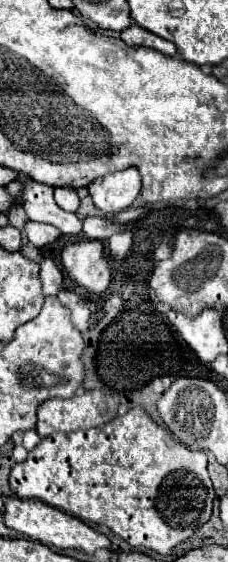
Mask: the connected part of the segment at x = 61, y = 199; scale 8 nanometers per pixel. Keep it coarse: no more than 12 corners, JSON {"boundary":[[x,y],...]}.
{"boundary":[[66,187],[54,191],[54,201],[64,211],[80,205],[76,191]]}

